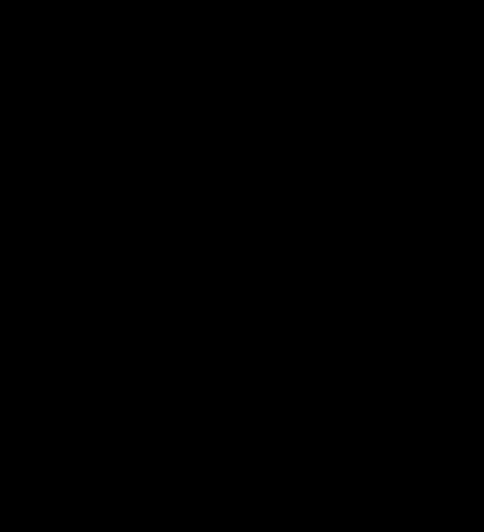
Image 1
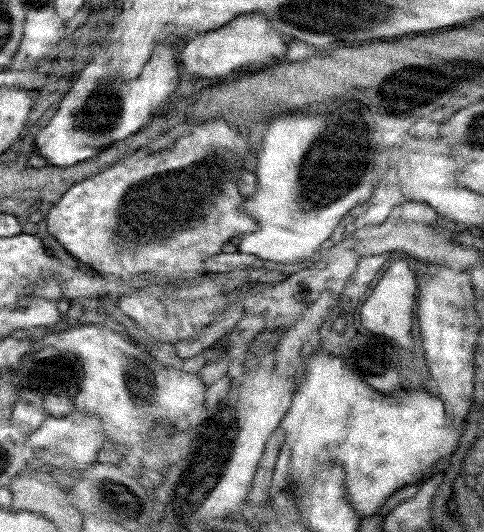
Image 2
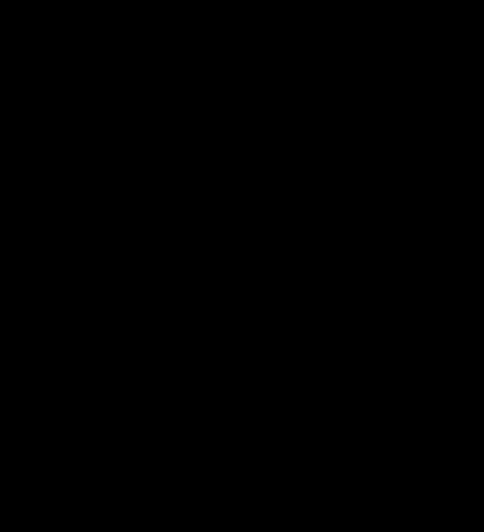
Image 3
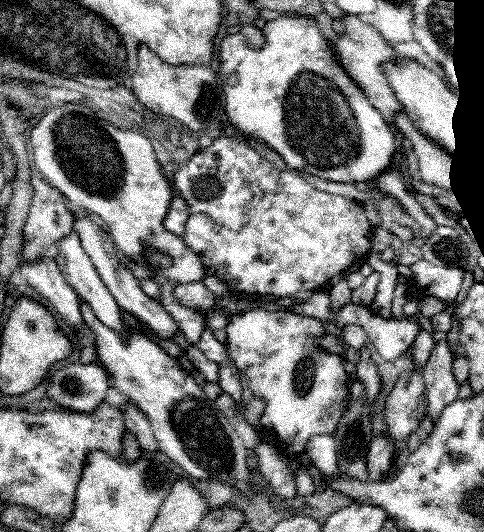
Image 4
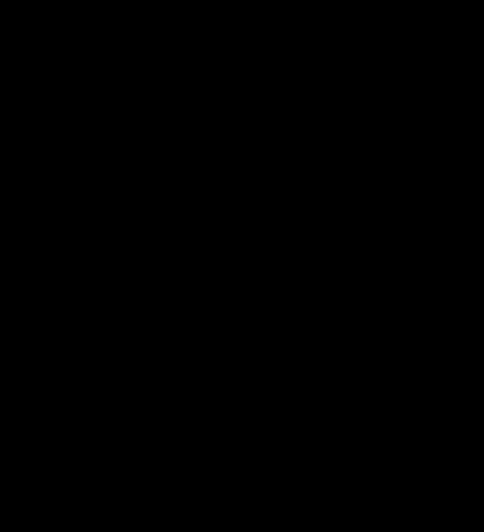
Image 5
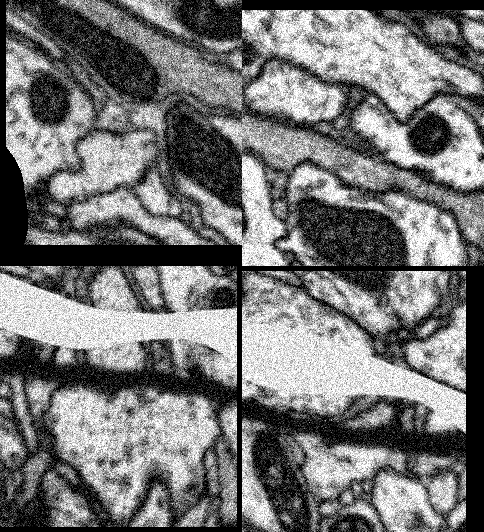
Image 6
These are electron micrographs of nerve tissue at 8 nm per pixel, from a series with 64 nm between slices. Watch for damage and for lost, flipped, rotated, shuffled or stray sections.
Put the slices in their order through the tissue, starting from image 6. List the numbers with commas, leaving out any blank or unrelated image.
6, 2, 4

